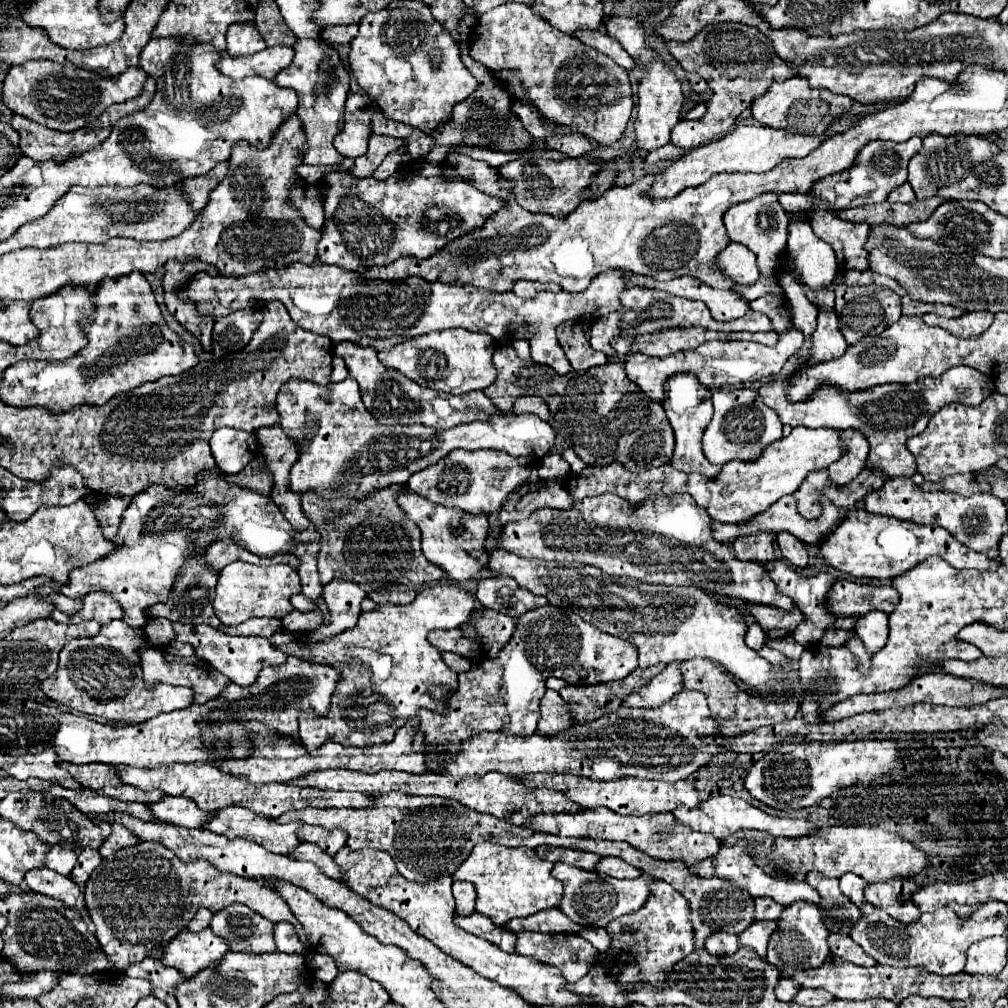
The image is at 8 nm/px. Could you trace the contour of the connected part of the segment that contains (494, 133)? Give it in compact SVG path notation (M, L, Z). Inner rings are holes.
M468 43L464 47L460 47L462 53L462 63L466 65L466 69L478 79L478 89L462 103L458 103L454 107L454 115L448 123L440 125L432 137L436 139L436 147L426 155L426 161L432 165L440 165L446 159L446 153L450 147L460 147L460 145L476 145L482 149L492 149L492 151L522 151L528 149L532 143L532 137L528 135L528 131L522 127L520 119L514 115L514 111L510 109L510 95L500 89L486 67L482 67L478 61L474 61L468 55Z

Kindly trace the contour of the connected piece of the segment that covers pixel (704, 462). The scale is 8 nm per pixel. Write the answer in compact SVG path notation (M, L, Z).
M676 373L674 377L666 379L664 393L666 393L666 397L662 401L662 407L668 415L668 421L674 429L674 435L676 435L676 451L674 451L670 465L678 471L684 471L684 473L702 473L710 479L716 477L720 473L720 465L712 465L702 453L702 433L712 417L712 399L710 399L712 393L710 393L710 389L706 389L704 385L698 385L698 379L690 373Z

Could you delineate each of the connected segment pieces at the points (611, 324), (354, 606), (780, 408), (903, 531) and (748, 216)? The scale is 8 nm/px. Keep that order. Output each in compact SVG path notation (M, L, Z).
M628 285L620 297L620 311L598 317L598 321L592 325L590 345L596 351L606 353L608 357L614 357L616 351L610 347L610 339L616 335L618 337L636 337L640 333L650 333L656 329L662 331L662 329L670 329L670 327L692 327L692 325L700 325L700 327L712 329L712 331L770 331L772 329L768 317L758 311L748 311L744 317L740 317L736 321L718 323L712 319L708 307L702 301L690 301L690 299L662 293L656 289L642 289L638 285Z
M330 581L324 589L324 599L330 609L330 623L318 627L314 633L316 639L334 637L348 627L354 627L360 615L360 603L366 593L354 581Z
M952 367L940 377L924 377L908 385L892 383L892 385L878 385L868 391L858 393L840 393L838 389L824 387L818 389L814 399L802 403L788 403L786 401L786 387L788 379L784 381L770 381L760 387L762 401L776 411L780 421L790 427L832 427L850 425L852 429L860 431L870 443L870 457L868 465L874 469L882 469L886 477L912 477L916 473L914 455L906 449L906 439L922 433L930 421L930 417L948 403L962 403L962 405L980 405L990 393L994 393L994 381L984 373L974 371L972 367Z
M852 509L846 513L844 521L830 533L822 545L820 555L826 565L848 573L852 577L870 577L870 579L894 579L914 565L922 563L926 557L938 555L948 561L956 569L980 569L994 571L998 563L984 553L976 553L966 545L960 545L946 529L938 529L936 525L914 525L908 521L890 519L884 515L872 515L864 509Z
M766 193L752 201L732 205L724 215L724 225L728 229L730 241L748 247L758 257L758 267L762 275L774 273L778 253L786 247L786 239L788 239L788 215L782 209L782 205L778 205L778 195Z

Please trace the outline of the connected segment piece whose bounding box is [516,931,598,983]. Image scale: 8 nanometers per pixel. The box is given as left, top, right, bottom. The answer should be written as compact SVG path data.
M520 931L516 943L516 953L524 957L534 957L546 965L554 965L562 971L568 983L582 979L596 957L596 949L578 935L544 935L532 931Z

